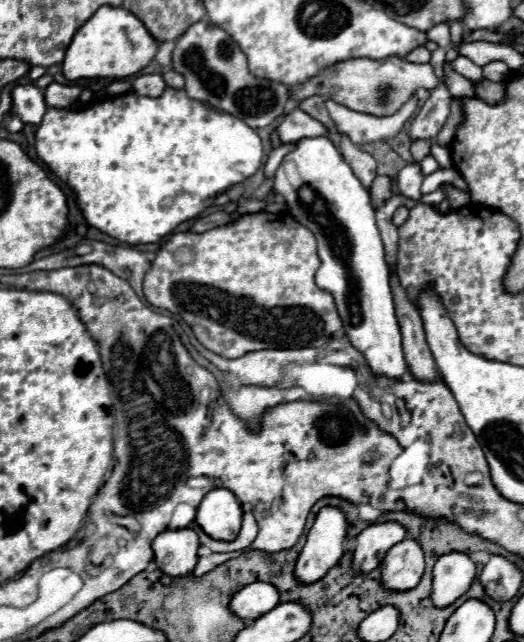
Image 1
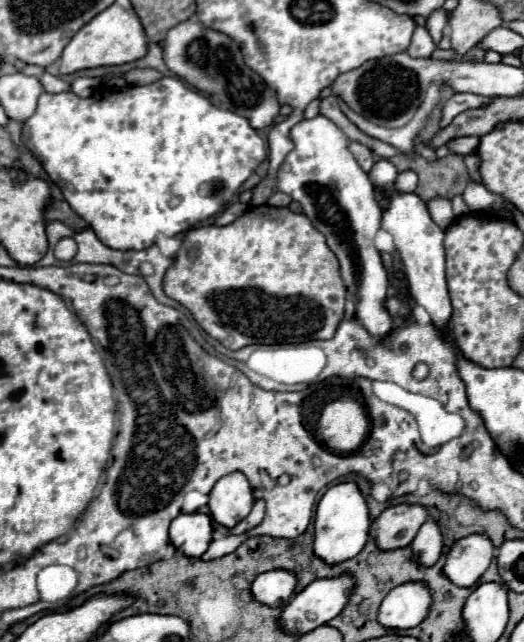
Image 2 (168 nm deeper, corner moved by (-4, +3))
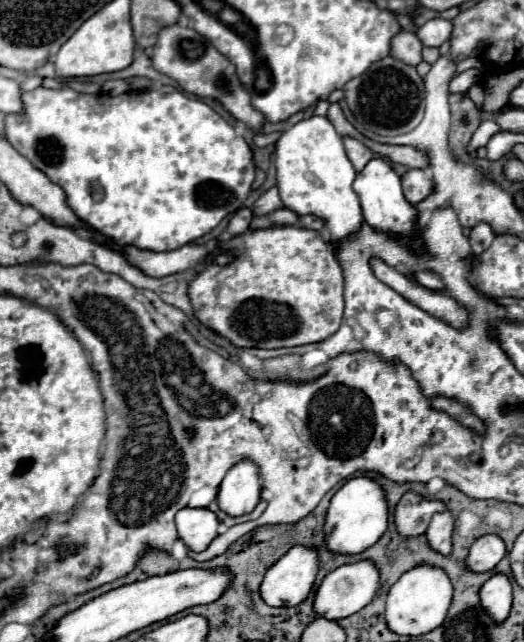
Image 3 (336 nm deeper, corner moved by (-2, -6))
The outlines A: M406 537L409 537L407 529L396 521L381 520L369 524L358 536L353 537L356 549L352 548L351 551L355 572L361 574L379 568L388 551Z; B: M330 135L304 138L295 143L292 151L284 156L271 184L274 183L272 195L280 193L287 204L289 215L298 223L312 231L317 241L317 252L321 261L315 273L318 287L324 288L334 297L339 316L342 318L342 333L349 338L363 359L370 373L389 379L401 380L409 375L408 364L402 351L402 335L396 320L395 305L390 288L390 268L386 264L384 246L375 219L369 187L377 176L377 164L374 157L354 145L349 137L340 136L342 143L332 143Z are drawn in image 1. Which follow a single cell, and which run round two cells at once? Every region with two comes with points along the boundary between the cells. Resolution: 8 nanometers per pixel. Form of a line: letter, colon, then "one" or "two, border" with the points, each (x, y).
A: one
B: two, border (337, 143), (340, 154), (353, 174), (368, 188)

